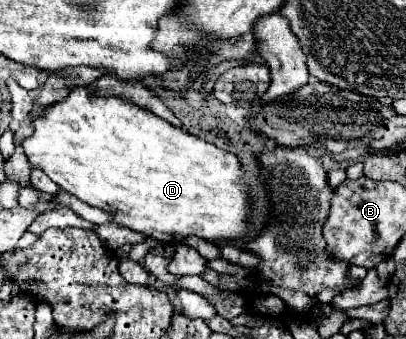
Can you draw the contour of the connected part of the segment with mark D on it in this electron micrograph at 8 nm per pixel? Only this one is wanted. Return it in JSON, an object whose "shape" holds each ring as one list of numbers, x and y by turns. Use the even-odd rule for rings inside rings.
{"shape":[[72,86,64,100,46,106,44,112,34,118,32,128,32,136,22,140,30,166,42,168,50,180,82,202,110,212,114,224,164,240,172,236,200,236,206,240,234,240,244,236,250,210,238,158,170,126,134,102,120,96,94,96,90,86]]}

